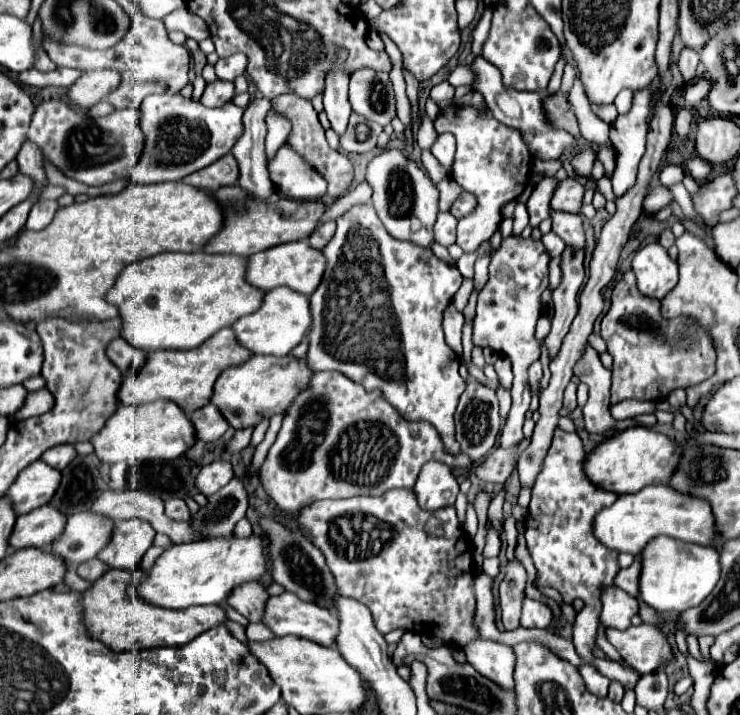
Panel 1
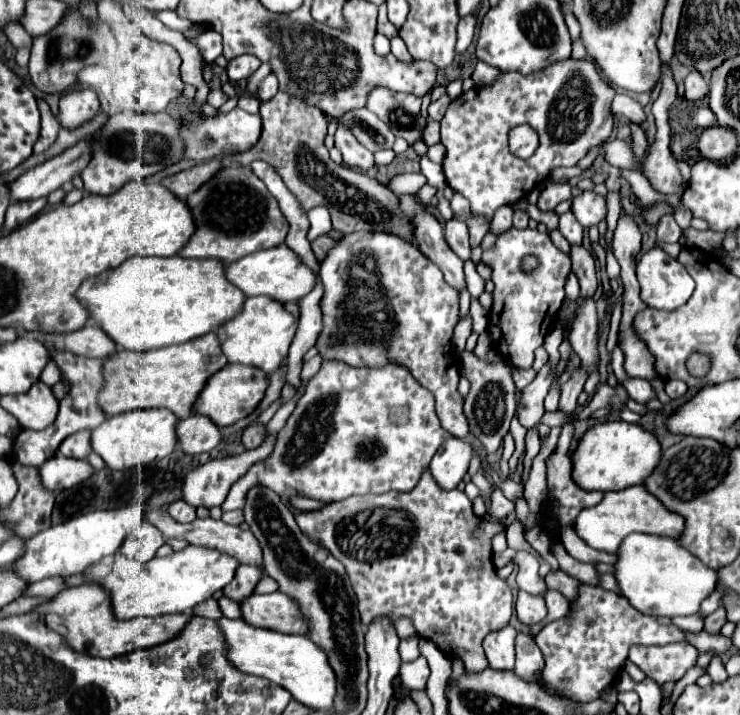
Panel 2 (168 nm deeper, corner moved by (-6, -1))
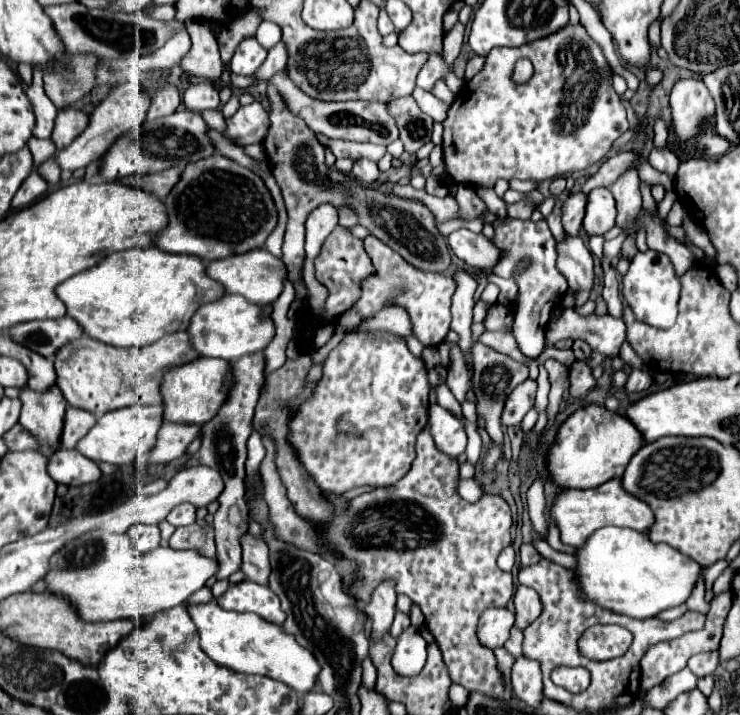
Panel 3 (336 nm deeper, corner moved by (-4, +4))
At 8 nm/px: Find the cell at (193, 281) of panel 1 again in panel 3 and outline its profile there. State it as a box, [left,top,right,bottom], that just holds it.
[56,246,224,348]

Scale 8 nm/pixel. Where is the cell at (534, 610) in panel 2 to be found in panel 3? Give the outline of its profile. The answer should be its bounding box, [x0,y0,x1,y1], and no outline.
[514,586,542,630]

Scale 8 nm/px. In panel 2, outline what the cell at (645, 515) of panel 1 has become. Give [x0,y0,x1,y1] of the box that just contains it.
[574,485,684,553]

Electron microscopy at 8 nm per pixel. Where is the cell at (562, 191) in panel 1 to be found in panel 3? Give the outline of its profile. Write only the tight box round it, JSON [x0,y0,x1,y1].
[584,188,616,234]

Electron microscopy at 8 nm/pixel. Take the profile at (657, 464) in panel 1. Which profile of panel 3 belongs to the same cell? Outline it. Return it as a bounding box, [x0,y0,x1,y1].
[548,404,646,488]

